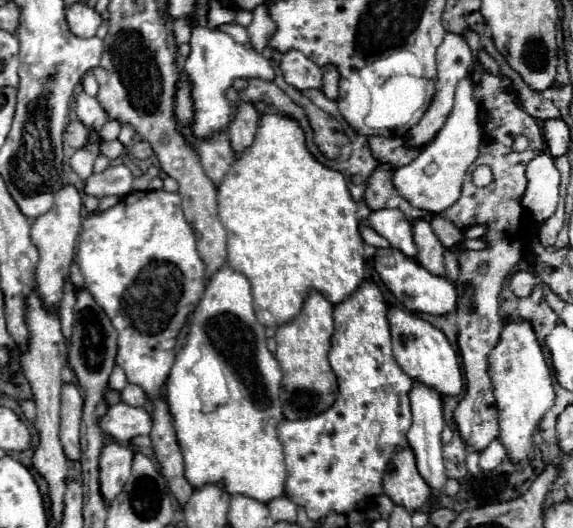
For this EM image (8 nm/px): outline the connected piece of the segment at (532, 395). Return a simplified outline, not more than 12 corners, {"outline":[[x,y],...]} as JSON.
{"outline":[[526,320],[490,352],[500,442],[518,464],[554,404],[546,358]]}

